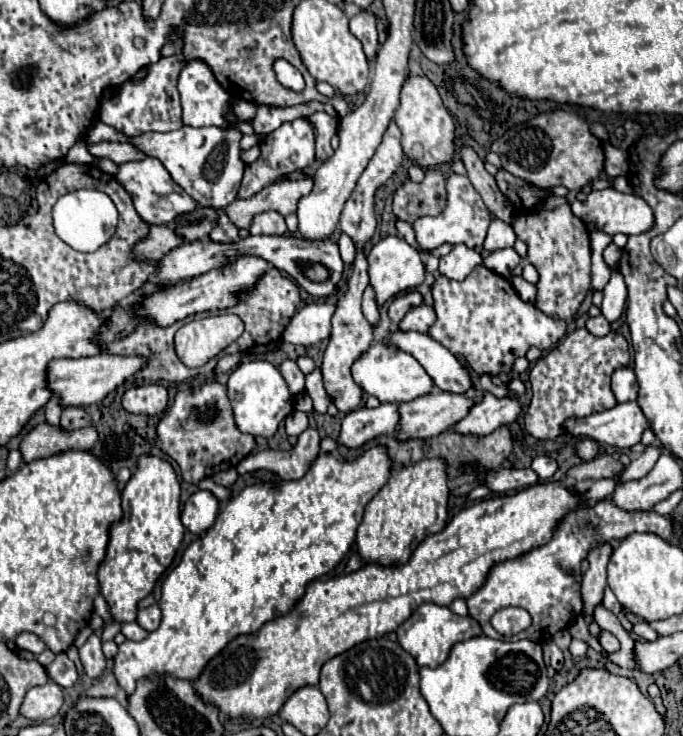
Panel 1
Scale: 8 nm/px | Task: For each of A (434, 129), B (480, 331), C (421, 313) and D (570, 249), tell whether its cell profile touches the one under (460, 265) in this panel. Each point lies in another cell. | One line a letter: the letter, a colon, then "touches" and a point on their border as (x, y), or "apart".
A: apart
B: touches (459, 280)
C: apart
D: apart

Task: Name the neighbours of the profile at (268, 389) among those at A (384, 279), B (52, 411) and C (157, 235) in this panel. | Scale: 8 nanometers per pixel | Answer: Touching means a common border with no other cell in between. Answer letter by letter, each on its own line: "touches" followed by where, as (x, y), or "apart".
A: apart
B: apart
C: apart

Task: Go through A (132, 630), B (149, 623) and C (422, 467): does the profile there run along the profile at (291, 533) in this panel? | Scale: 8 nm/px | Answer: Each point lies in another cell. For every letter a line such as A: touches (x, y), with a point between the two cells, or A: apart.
A: touches (139, 640)
B: touches (161, 618)
C: touches (369, 501)

